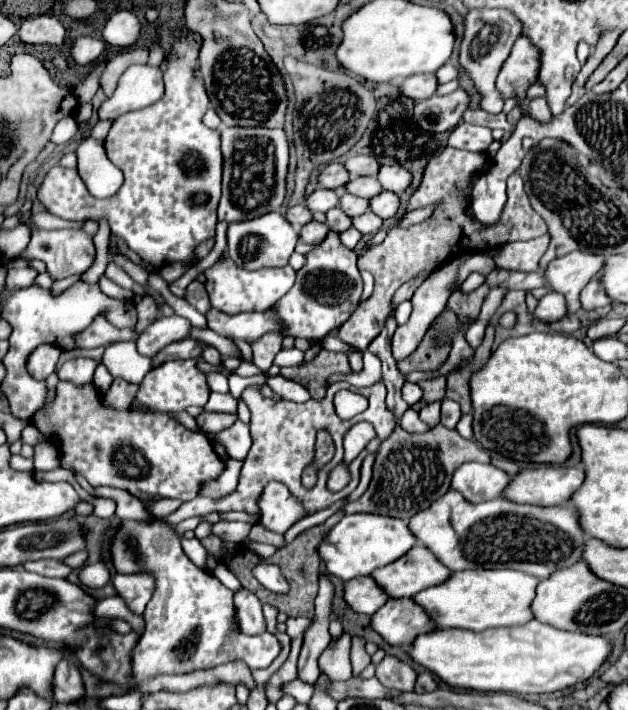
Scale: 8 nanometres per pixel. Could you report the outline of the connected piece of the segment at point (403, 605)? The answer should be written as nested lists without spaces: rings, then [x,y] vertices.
[[[389,599],[379,611],[371,615],[371,629],[379,633],[389,645],[409,647],[413,637],[435,629],[429,615],[409,599]]]

